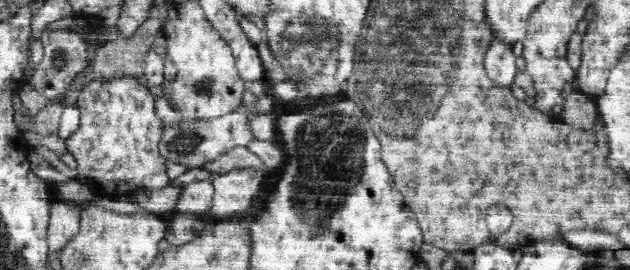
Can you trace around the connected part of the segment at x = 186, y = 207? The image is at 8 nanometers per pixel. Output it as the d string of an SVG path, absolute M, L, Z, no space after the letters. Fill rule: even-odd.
M212 181L186 185L179 197L175 213L193 217L205 214L211 208L213 192Z

